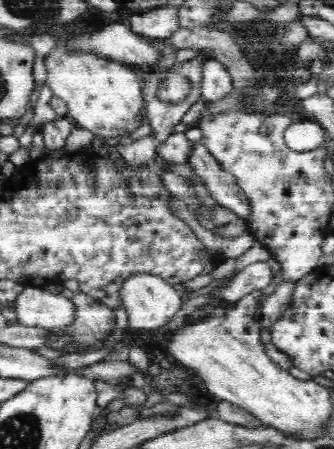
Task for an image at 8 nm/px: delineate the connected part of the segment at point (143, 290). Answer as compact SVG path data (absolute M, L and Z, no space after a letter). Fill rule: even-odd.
M138 275L122 291L129 326L136 331L160 330L182 310L181 293L156 276Z

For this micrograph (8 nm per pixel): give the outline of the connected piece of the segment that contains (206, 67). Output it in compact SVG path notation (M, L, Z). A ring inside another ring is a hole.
M210 59L203 64L200 80L200 96L206 101L222 98L233 88L230 73L218 59Z

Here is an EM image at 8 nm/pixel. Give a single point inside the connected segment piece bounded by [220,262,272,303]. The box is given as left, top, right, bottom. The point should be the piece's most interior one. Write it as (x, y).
(258, 275)

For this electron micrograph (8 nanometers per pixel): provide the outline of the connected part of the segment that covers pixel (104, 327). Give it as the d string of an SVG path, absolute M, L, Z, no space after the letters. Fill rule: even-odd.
M80 292L75 293L73 301L77 304L77 323L65 330L70 342L82 343L86 347L102 345L116 324L114 309L96 303L92 297Z

